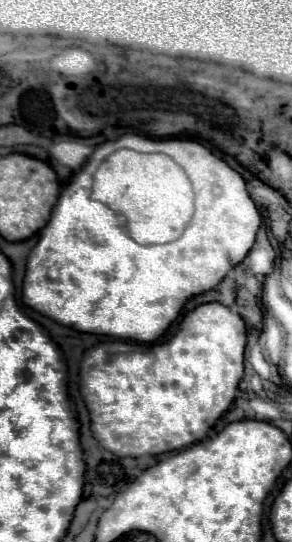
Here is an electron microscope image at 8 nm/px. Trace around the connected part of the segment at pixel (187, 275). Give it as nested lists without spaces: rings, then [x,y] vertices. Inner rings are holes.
[[[125,134],[99,144],[89,162],[59,194],[51,220],[41,230],[37,246],[29,252],[21,298],[25,306],[79,332],[155,342],[179,316],[189,298],[215,288],[247,256],[259,224],[261,214],[245,188],[245,180],[203,144]],[[121,148],[167,154],[187,172],[195,192],[195,214],[191,226],[177,240],[141,246],[127,236],[121,216],[89,198],[91,172]]]

